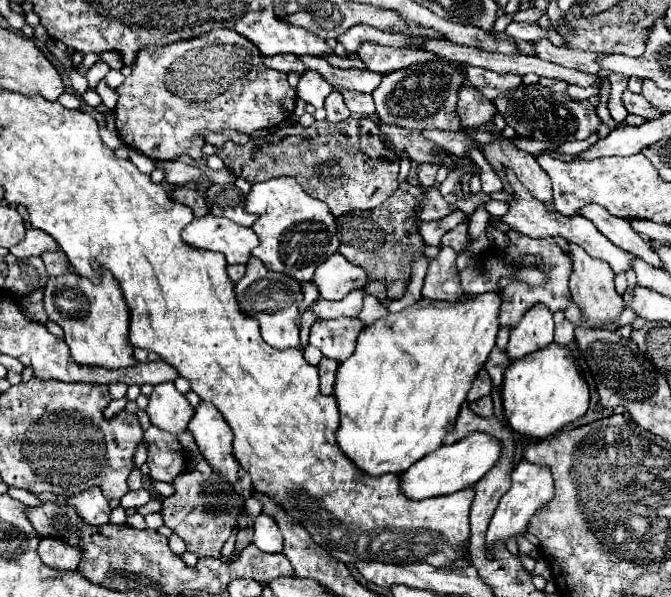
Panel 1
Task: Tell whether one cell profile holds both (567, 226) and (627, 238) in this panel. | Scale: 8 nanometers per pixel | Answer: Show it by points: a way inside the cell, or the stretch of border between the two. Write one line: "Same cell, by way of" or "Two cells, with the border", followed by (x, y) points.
Two cells, with the border (578, 213), (590, 219), (600, 231), (600, 234), (607, 237), (608, 242), (632, 253), (635, 257)

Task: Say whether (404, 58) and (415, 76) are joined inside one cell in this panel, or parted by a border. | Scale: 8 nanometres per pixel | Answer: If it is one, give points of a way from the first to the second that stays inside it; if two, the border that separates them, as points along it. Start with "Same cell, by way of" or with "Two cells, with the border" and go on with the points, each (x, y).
Two cells, with the border (384, 76), (387, 75), (387, 73), (393, 73), (393, 71), (400, 71), (406, 69), (407, 67), (419, 66), (421, 63), (436, 61), (440, 58)

